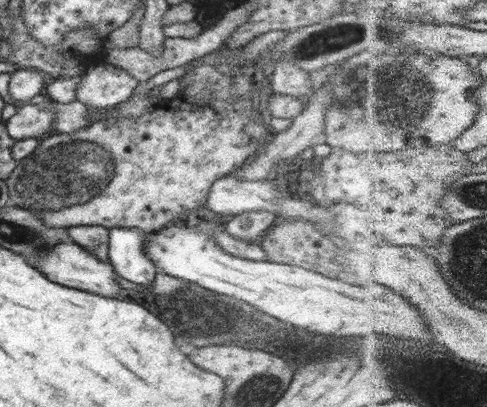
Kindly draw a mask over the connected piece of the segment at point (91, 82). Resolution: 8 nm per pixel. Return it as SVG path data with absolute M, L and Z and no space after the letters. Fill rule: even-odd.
M107 60L99 62L82 73L82 80L76 89L76 101L88 108L105 110L127 101L139 81L127 71L114 66Z

